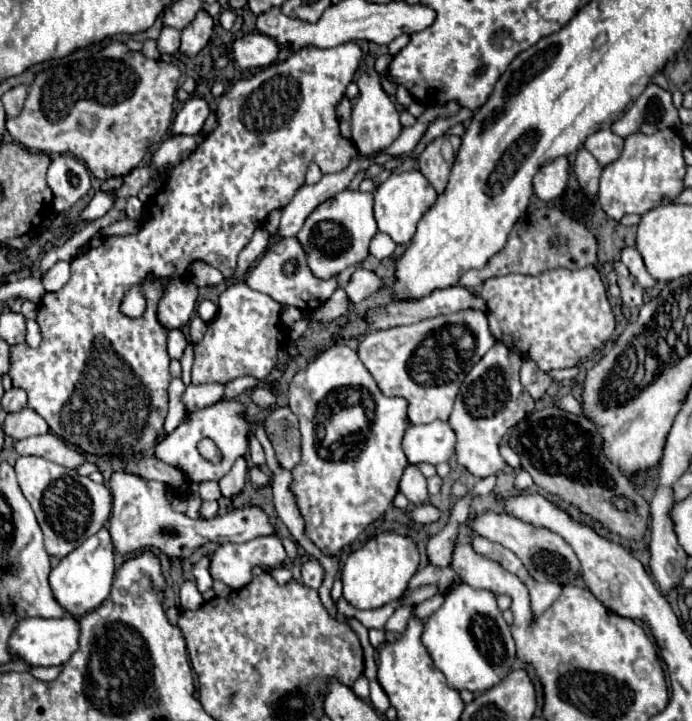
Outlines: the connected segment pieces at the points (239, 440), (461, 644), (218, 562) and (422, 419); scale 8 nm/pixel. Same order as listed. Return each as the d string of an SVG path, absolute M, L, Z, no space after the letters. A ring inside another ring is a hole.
M224 399L224 401L220 401L212 407L206 407L202 411L194 411L188 421L184 421L174 433L166 435L156 445L154 455L160 461L174 465L180 471L184 471L188 481L196 481L196 483L200 483L200 481L220 481L230 471L232 463L238 457L246 455L246 451L248 451L248 431L250 431L250 421L246 417L244 405L234 401L234 399ZM204 437L212 439L218 445L218 449L220 449L220 461L218 463L210 463L198 453L196 445Z
M462 583L446 595L444 605L424 623L422 643L434 665L446 675L452 689L484 693L498 685L514 665L514 639L504 621L496 597L484 589L472 589Z
M276 535L256 537L248 543L224 543L210 555L212 579L224 581L230 589L242 589L252 581L254 567L272 569L282 565L286 551Z
M456 311L456 315L438 315L438 317L414 323L414 325L368 333L360 341L358 357L366 365L366 369L372 373L372 377L376 379L384 395L388 397L402 395L408 399L410 403L408 419L412 423L430 423L434 419L448 419L462 379L494 343L496 341L488 329L488 319L484 311Z

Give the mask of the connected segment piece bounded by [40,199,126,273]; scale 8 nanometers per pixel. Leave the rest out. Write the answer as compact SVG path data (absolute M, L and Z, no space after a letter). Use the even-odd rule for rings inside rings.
M125 199L116 201L116 207L114 207L110 213L106 213L102 219L92 221L92 223L88 223L86 227L82 227L82 229L80 229L78 233L74 233L64 245L60 245L60 247L52 247L52 249L44 255L44 259L42 259L42 263L40 263L40 271L46 273L58 259L72 261L72 259L78 255L78 247L80 247L80 245L84 245L88 239L92 239L100 229L104 229L104 227L108 227L110 223L114 223L114 219L124 217L124 213L122 213L124 207L126 207Z

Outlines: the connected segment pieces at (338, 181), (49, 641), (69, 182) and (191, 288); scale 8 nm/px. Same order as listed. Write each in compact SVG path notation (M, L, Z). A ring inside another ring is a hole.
M376 151L372 155L364 155L364 153L356 153L352 157L352 163L338 173L332 175L324 175L320 183L316 185L302 185L294 199L282 209L282 219L280 219L280 237L294 237L300 227L304 225L306 217L324 201L332 199L332 195L344 191L348 187L348 183L354 179L354 175L358 171L368 169L372 163L384 165L386 161L394 159L394 155L388 155L384 151Z
M72 617L62 619L24 619L16 625L8 639L8 651L12 657L22 659L30 667L54 667L62 665L70 659L70 655L78 649L78 623Z
M58 155L48 167L48 185L54 193L54 213L66 213L90 191L90 171L76 157Z
M172 281L158 303L158 321L166 329L180 329L190 323L198 299L198 287L190 281Z

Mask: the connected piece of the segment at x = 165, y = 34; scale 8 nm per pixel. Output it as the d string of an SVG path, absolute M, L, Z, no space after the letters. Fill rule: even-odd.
M164 27L158 39L158 51L162 55L174 55L180 47L180 31L174 27Z

